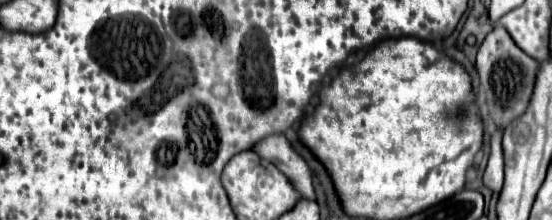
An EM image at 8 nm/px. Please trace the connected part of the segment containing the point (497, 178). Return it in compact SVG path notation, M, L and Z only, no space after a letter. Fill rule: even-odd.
M493 132L491 134L491 156L489 156L489 164L485 168L483 174L483 184L493 190L493 192L501 192L503 188L503 152L501 152L501 132Z

